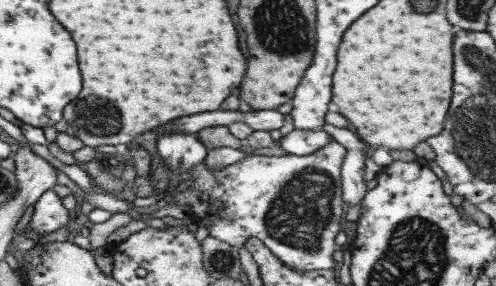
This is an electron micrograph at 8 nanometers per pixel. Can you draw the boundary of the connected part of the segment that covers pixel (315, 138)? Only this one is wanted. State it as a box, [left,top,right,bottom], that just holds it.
[279,131,330,158]

